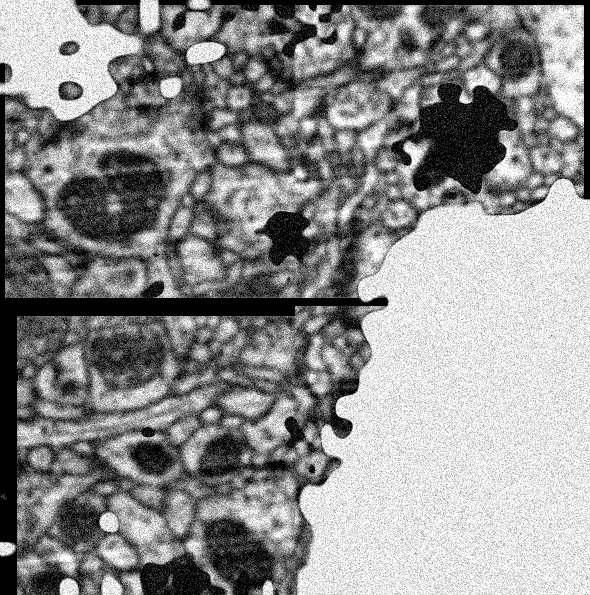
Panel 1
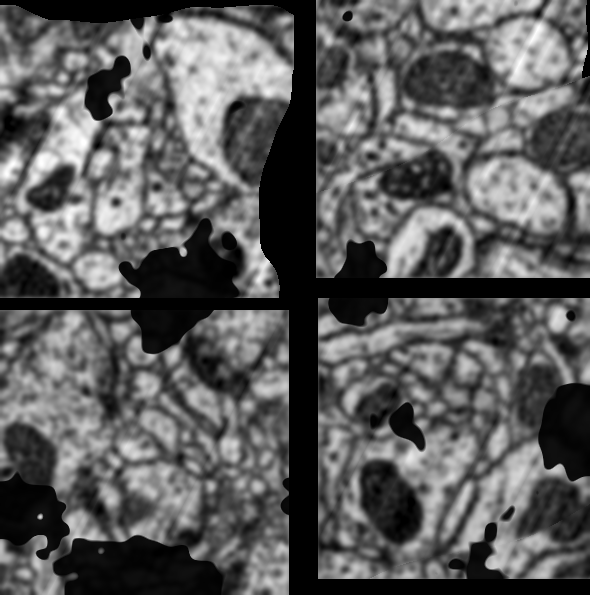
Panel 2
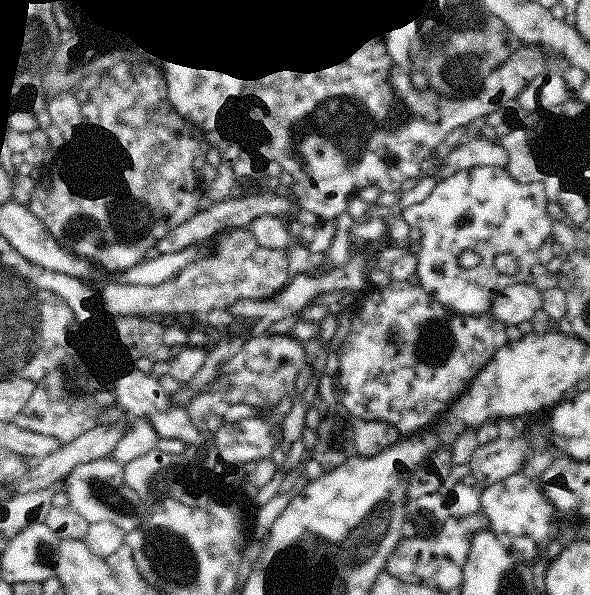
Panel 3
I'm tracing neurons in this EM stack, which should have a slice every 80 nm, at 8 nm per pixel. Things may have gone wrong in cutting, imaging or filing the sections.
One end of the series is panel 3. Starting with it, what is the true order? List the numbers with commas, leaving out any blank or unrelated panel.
3, 1, 2

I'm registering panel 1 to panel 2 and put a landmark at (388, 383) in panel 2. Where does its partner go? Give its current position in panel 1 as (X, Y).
(220, 440)

